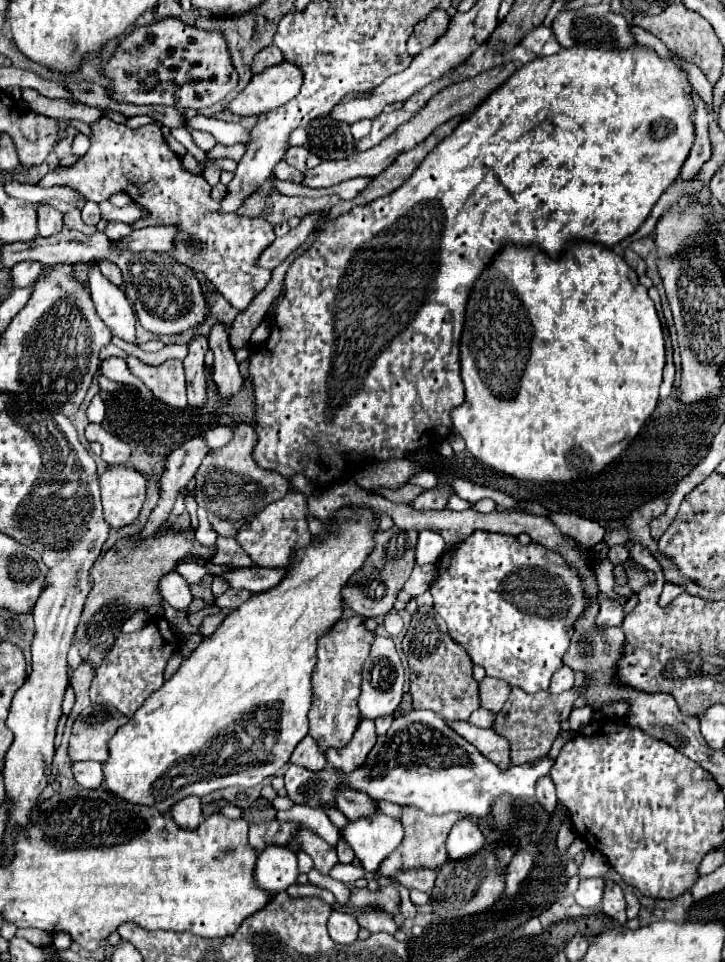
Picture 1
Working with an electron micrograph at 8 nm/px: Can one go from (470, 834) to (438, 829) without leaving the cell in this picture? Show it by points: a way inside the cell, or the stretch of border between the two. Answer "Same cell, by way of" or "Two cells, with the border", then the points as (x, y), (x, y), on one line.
Two cells, with the border (449, 860), (449, 855), (446, 849), (446, 839), (448, 838), (450, 829), (452, 829), (452, 827), (458, 821), (469, 818)

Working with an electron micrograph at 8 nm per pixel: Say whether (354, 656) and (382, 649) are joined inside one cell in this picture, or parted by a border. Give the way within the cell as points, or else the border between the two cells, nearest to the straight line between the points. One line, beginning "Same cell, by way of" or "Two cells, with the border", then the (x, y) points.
Two cells, with the border (363, 718), (358, 707), (358, 699), (360, 698), (363, 681), (362, 669), (368, 657), (370, 657), (375, 634)

